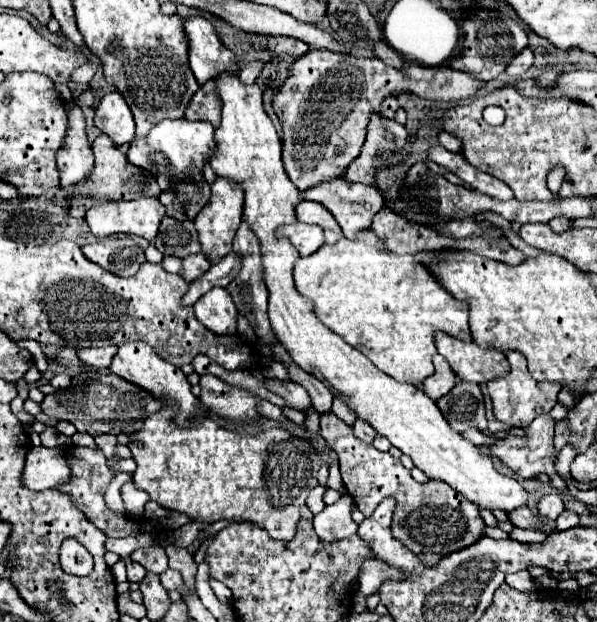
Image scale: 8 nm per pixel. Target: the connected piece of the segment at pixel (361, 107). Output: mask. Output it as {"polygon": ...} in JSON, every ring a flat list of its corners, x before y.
{"polygon":[[307,51,303,57,299,57,289,67,287,81,279,87,279,93,273,97,273,109,283,125,283,165,285,173,291,177,291,181,297,185,299,191,311,189,311,185,319,185,329,179,337,179,345,173,349,163,359,157,367,125,373,113,381,115,381,101,391,95,401,93,413,93,423,99,431,101,461,101,467,97,473,97,485,83,481,79,471,77,471,73,455,71,447,65,427,69,425,65,415,63,403,63,401,69,395,69,391,65,385,65,377,57,351,57,331,51]]}

